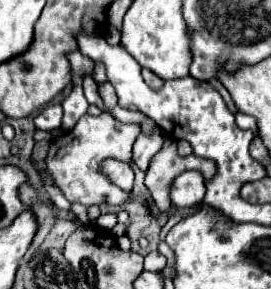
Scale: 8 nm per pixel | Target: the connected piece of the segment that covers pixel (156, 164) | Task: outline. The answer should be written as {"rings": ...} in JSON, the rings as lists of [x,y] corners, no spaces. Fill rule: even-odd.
{"rings":[[[165,141],[163,147],[159,149],[159,153],[149,163],[145,185],[149,187],[153,201],[159,209],[159,219],[157,219],[159,227],[163,227],[167,223],[167,213],[171,209],[169,185],[171,185],[173,177],[177,177],[179,173],[183,173],[187,169],[197,169],[205,179],[211,179],[213,173],[217,173],[213,161],[209,161],[209,159],[203,159],[197,155],[181,157],[177,153],[175,141]]]}

